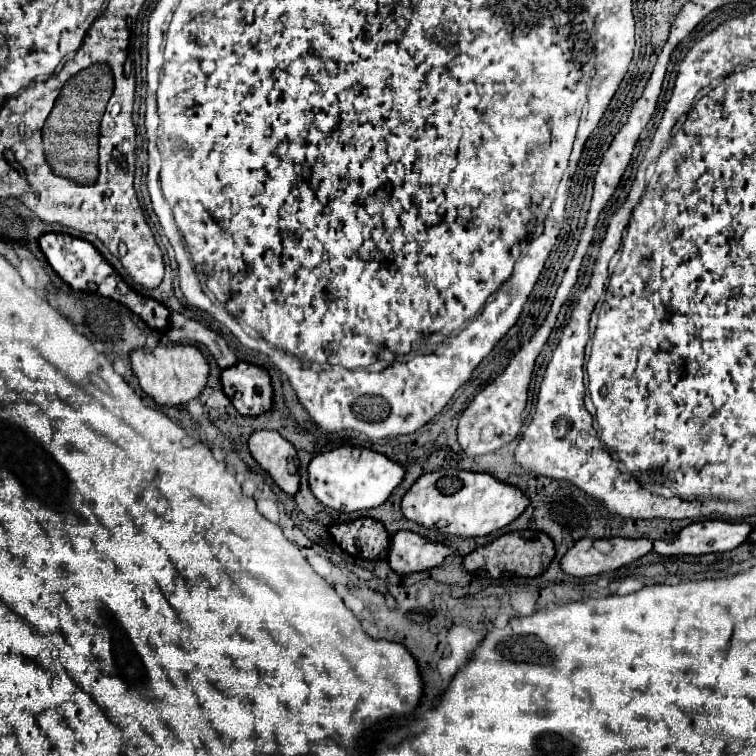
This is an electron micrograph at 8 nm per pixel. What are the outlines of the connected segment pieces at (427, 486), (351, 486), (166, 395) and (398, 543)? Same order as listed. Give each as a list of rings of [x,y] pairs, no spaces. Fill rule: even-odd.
[[[438,470],[418,478],[402,500],[402,512],[408,520],[426,528],[454,536],[486,536],[514,522],[528,506],[528,496],[490,474],[474,474],[464,470]]]
[[[340,446],[330,452],[318,454],[310,466],[310,490],[314,496],[328,508],[336,512],[358,512],[360,508],[376,508],[382,506],[394,488],[400,486],[400,482],[406,476],[404,466],[398,462],[392,462],[384,454],[372,452],[368,448],[356,448],[356,446]]]
[[[176,344],[176,346],[156,346],[154,350],[150,348],[138,348],[132,352],[132,370],[142,386],[142,390],[156,402],[156,404],[164,404],[164,406],[186,406],[190,400],[198,398],[202,394],[202,390],[206,388],[208,382],[208,374],[210,374],[210,366],[208,360],[204,358],[204,354],[192,346],[192,344]]]
[[[402,530],[392,536],[388,562],[396,574],[406,576],[412,572],[424,572],[442,566],[450,556],[456,554],[458,552],[446,544],[430,542],[416,532]]]

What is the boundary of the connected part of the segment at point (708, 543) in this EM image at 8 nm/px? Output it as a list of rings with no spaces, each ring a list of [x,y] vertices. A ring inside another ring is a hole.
[[[702,520],[686,526],[672,542],[654,542],[654,552],[662,556],[728,552],[740,546],[748,538],[750,530],[752,526],[746,522]]]

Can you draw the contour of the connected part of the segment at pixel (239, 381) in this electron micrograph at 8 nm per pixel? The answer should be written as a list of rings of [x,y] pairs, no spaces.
[[[238,362],[222,370],[222,388],[240,414],[260,416],[272,408],[274,390],[264,368]]]

